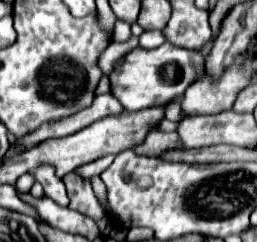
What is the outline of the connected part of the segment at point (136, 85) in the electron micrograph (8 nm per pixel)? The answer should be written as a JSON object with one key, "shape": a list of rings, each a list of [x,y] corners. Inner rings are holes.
{"shape":[[[162,44],[156,50],[134,48],[122,56],[110,72],[110,94],[120,100],[122,108],[134,112],[150,106],[162,106],[180,98],[186,88],[204,74],[204,58],[196,50]]]}

